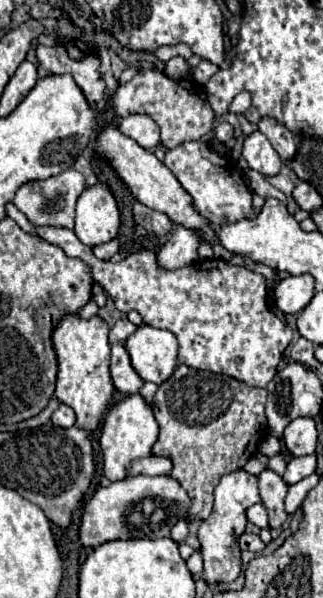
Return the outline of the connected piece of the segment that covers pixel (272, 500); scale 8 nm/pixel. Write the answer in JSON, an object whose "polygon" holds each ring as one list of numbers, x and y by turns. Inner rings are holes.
{"polygon":[[266,468,258,474,258,488,260,488,262,504,266,506,268,516,270,516,270,526,268,528,276,530,288,518,288,514,284,510,284,496,288,492,288,486,284,484,284,480,276,472]]}

